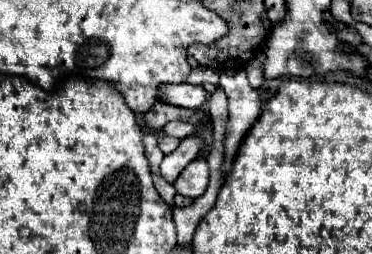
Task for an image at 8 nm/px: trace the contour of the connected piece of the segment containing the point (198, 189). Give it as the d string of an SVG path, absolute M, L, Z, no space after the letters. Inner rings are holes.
M197 157L195 161L191 161L191 165L187 165L187 169L183 169L183 173L177 177L177 181L173 183L177 193L181 193L183 197L199 197L205 193L207 185L209 185L209 169L207 169L207 161L203 157Z

